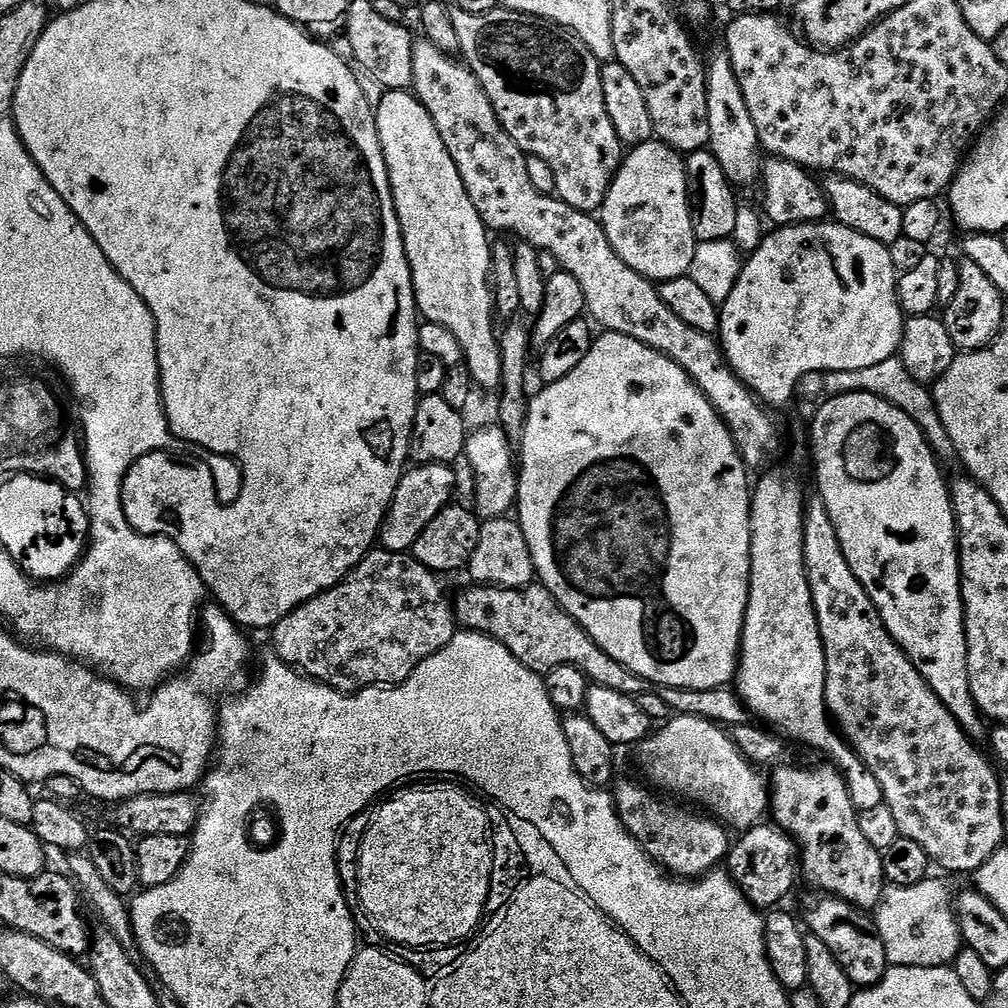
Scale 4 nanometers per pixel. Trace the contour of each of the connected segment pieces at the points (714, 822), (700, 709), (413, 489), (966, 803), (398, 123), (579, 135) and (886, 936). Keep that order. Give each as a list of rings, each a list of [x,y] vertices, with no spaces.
[[[624,780],[618,784],[614,788],[614,799],[622,826],[665,872],[677,878],[699,878],[725,863],[730,847],[730,832],[719,820],[711,815],[701,814],[683,803],[661,798],[643,783],[640,785],[632,780]]]
[[[533,582],[527,588],[495,588],[492,584],[471,586],[454,600],[457,625],[470,632],[481,632],[498,641],[522,666],[532,672],[548,673],[558,666],[582,669],[591,683],[616,690],[633,698],[642,693],[658,693],[677,715],[702,717],[724,726],[744,725],[751,721],[751,713],[739,695],[728,686],[708,691],[686,691],[684,688],[661,687],[635,675],[614,661],[582,630],[576,619],[553,598],[548,589]]]
[[[417,464],[409,467],[405,471],[404,477],[398,482],[398,490],[394,490],[394,498],[390,502],[388,512],[384,515],[384,525],[380,527],[378,533],[378,544],[385,552],[408,552],[418,542],[418,534],[434,522],[434,518],[449,504],[453,503],[456,492],[456,472],[455,467],[447,464]]]
[[[813,500],[804,514],[804,565],[826,658],[824,697],[831,719],[862,758],[866,772],[876,779],[888,803],[888,812],[896,823],[895,831],[918,842],[918,846],[926,850],[929,861],[936,863],[937,860],[952,872],[974,874],[1005,843],[1006,817],[1002,814],[1002,781],[996,777],[997,769],[987,755],[984,757],[976,749],[979,747],[972,737],[966,735],[964,727],[954,719],[950,710],[942,706],[938,694],[934,694],[910,657],[888,633],[874,602],[842,554],[834,522],[830,522],[824,501]]]
[[[388,90],[383,95],[384,97],[381,98],[380,105],[377,103],[374,108],[376,129],[378,130],[380,145],[384,151],[384,161],[388,167],[388,185],[392,187],[392,201],[396,207],[396,217],[400,223],[400,233],[404,236],[404,252],[408,256],[408,265],[412,271],[412,289],[416,292],[416,307],[419,315],[427,323],[446,326],[446,330],[450,330],[450,334],[454,334],[454,338],[458,338],[458,346],[464,355],[463,363],[468,365],[473,385],[480,387],[481,384],[482,387],[488,388],[491,386],[492,380],[494,384],[494,349],[498,344],[498,328],[492,325],[492,320],[494,321],[494,301],[490,287],[492,244],[490,239],[488,240],[488,236],[490,236],[489,229],[484,227],[474,202],[470,202],[470,194],[466,194],[466,186],[458,174],[458,166],[454,166],[454,158],[450,158],[450,150],[446,150],[446,142],[442,142],[442,138],[438,134],[438,126],[434,126],[434,118],[430,118],[428,111],[422,107],[411,91]]]
[[[497,6],[486,14],[466,14],[466,10],[458,10],[453,7],[449,11],[448,17],[450,22],[454,22],[454,30],[458,33],[459,55],[462,57],[463,63],[467,64],[478,78],[482,90],[486,90],[486,94],[494,106],[494,114],[498,118],[498,122],[502,122],[506,134],[510,134],[510,138],[514,138],[514,142],[524,153],[528,156],[542,158],[542,162],[546,162],[546,166],[550,166],[550,170],[554,170],[555,195],[559,199],[579,212],[599,213],[612,185],[612,180],[616,177],[616,172],[620,169],[626,155],[626,145],[618,138],[618,132],[614,130],[614,122],[610,122],[610,114],[606,114],[606,98],[602,94],[602,78],[600,77],[601,60],[588,49],[586,42],[582,42],[582,38],[575,36],[569,28],[563,28],[561,24],[554,24],[550,20],[542,20],[538,16],[531,16],[525,12],[515,12],[503,6]]]
[[[929,878],[918,882],[909,888],[888,886],[884,889],[884,896],[874,909],[876,929],[884,943],[886,958],[889,965],[918,966],[919,968],[943,968],[951,965],[962,949],[960,938],[960,923],[954,918],[954,896],[940,880]]]

